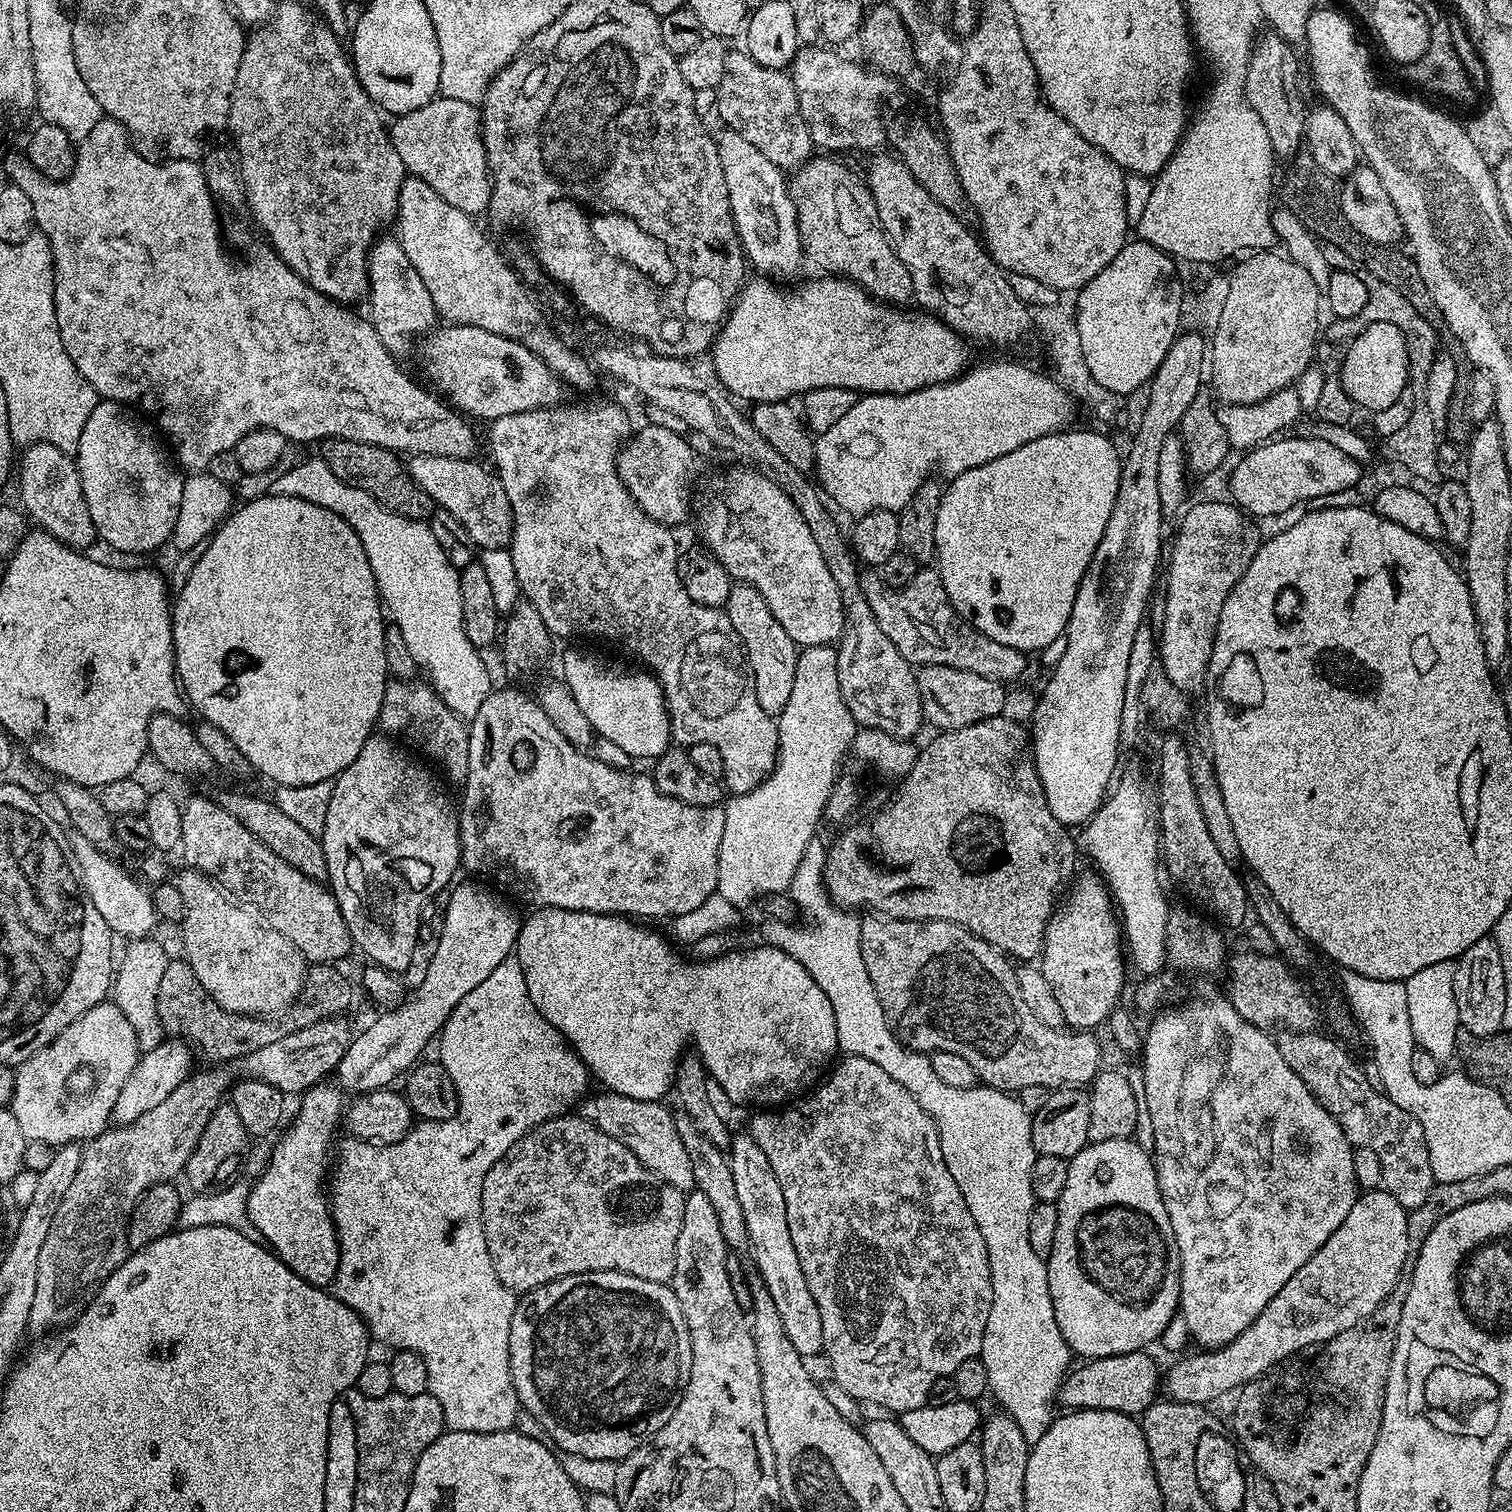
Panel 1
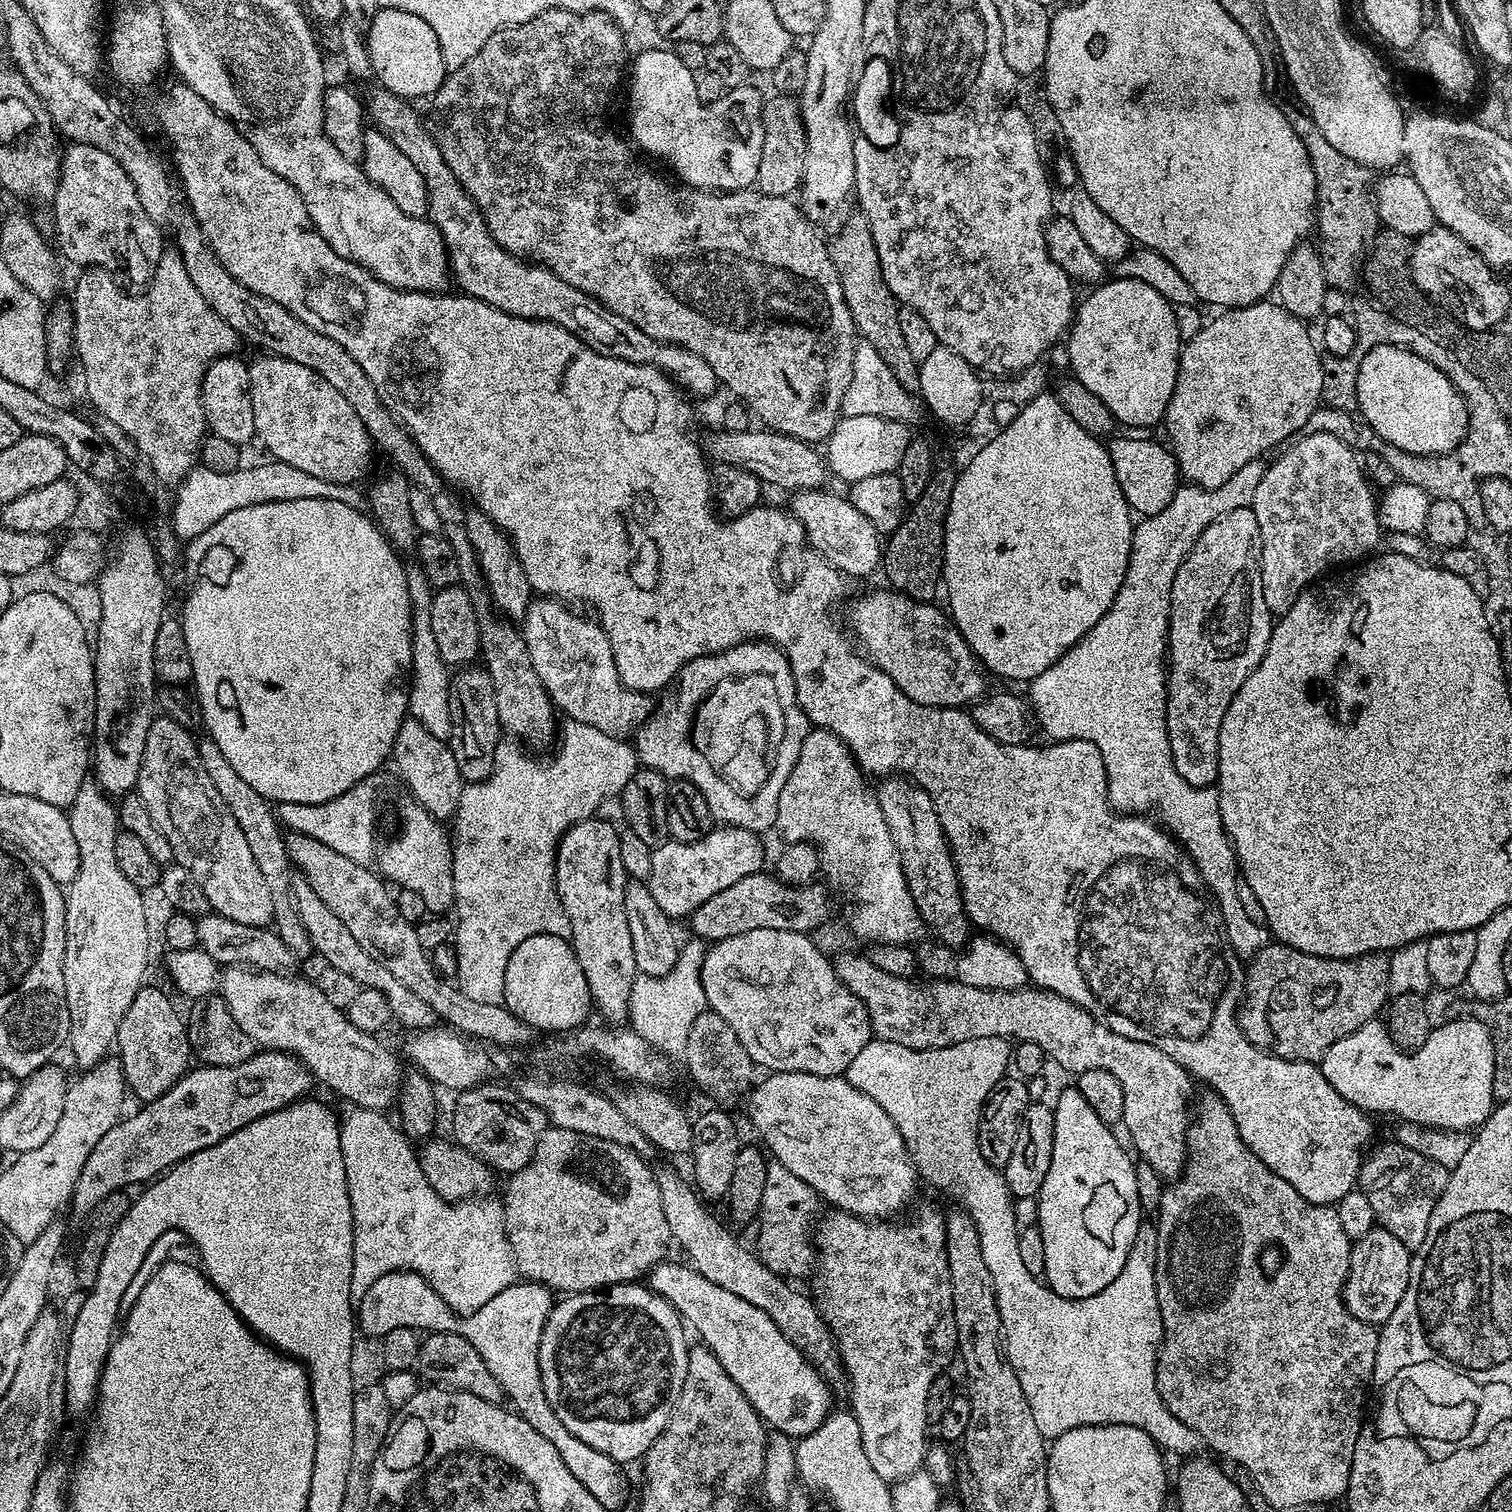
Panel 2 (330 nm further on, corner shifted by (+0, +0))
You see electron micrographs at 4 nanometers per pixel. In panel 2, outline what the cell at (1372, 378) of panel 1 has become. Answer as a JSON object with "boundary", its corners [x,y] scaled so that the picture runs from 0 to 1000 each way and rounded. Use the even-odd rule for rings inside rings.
{"boundary":[[[912,228],[899,235],[897,253],[897,270],[901,278],[910,285],[913,291],[938,302],[955,302],[967,293],[971,284],[971,270],[964,257],[943,237],[921,228]]]}

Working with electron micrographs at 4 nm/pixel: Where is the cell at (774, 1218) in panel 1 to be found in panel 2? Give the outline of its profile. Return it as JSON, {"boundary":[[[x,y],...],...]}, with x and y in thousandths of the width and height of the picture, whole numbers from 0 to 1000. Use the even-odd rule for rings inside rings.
{"boundary":[[[467,668],[462,673],[459,673],[459,679],[456,679],[456,684],[454,684],[454,692],[451,696],[451,702],[455,706],[455,712],[468,725],[474,728],[484,728],[486,725],[491,726],[498,719],[497,700],[491,694],[491,689],[488,689],[488,684],[475,673],[470,668]]]}

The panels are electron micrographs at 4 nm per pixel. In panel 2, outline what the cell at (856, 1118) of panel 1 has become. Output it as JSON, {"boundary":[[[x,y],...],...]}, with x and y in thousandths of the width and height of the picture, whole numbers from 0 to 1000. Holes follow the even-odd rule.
{"boundary":[[[608,799],[603,804],[601,810],[593,810],[595,808],[575,808],[569,807],[568,804],[563,804],[561,802],[555,800],[548,801],[548,804],[545,808],[542,808],[538,815],[538,825],[541,829],[538,837],[538,862],[542,866],[542,871],[548,877],[550,886],[553,888],[553,893],[556,896],[556,901],[558,903],[558,909],[560,917],[563,918],[563,937],[569,944],[570,959],[573,959],[573,964],[575,964],[575,970],[581,974],[581,978],[585,979],[588,983],[593,982],[611,970],[611,962],[614,959],[614,944],[615,940],[612,935],[612,922],[615,922],[615,917],[618,911],[625,909],[628,907],[627,901],[634,897],[632,890],[632,872],[631,872],[631,856],[628,848],[628,837],[626,832],[626,813],[624,808],[625,802],[619,799]]]}

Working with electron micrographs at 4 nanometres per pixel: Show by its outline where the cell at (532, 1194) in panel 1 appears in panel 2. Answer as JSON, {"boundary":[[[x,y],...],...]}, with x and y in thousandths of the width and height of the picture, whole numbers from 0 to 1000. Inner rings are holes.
{"boundary":[[[364,745],[362,746],[358,750],[349,771],[335,778],[336,784],[334,784],[333,792],[332,792],[333,815],[339,827],[339,833],[341,835],[342,842],[347,847],[358,849],[368,856],[399,853],[406,849],[415,849],[428,845],[431,839],[441,831],[439,830],[442,828],[442,823],[443,825],[444,817],[443,816],[443,811],[440,811],[440,803],[438,803],[438,790],[434,781],[435,776],[431,775],[426,770],[428,770],[427,765],[421,765],[416,759],[412,759],[406,755],[398,755],[398,753],[390,753],[388,750],[382,750],[380,747],[372,747]]]}

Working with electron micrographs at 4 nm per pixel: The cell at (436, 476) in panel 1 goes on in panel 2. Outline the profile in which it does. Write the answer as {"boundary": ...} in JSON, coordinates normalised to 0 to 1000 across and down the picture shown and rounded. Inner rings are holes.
{"boundary":[[[173,234],[168,239],[165,240],[165,263],[168,266],[168,282],[171,293],[177,296],[181,305],[195,308],[202,313],[208,313],[208,316],[218,317],[222,320],[235,321],[246,310],[246,299],[247,294],[243,288],[242,282],[239,282],[239,276],[234,274],[234,269],[216,253],[210,245],[200,242],[197,239],[192,239],[186,235]]]}

